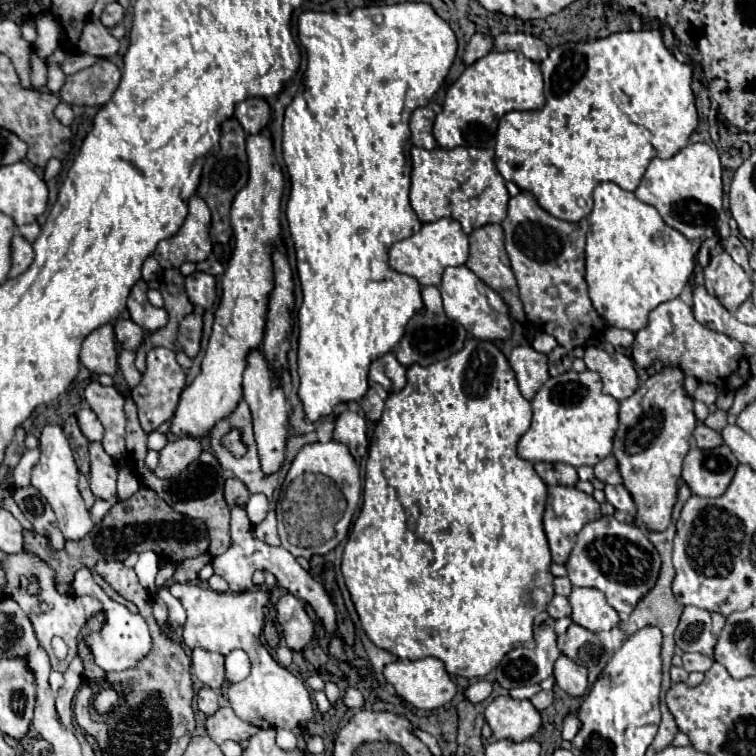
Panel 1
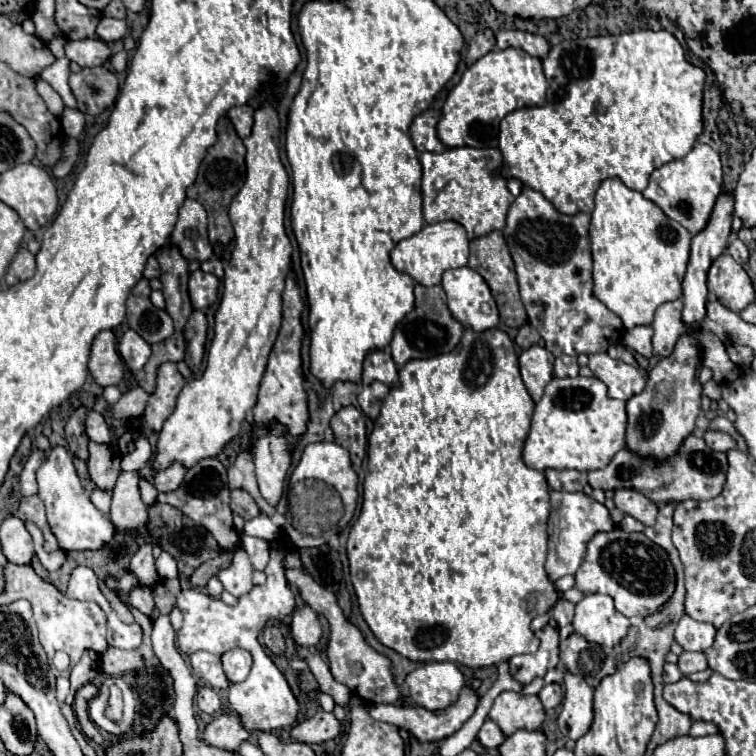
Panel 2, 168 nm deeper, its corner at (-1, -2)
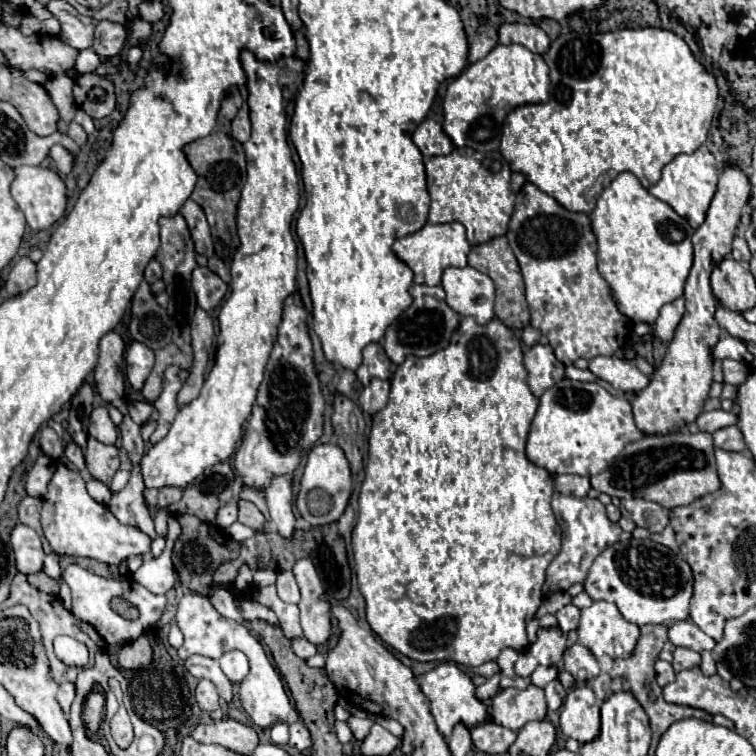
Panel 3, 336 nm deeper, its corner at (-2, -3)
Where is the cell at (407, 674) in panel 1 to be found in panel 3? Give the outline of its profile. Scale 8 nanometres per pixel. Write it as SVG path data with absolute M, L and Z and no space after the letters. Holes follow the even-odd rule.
M440 663L432 671L424 673L420 677L420 689L428 697L428 701L430 701L430 713L434 717L434 721L436 721L438 731L444 737L448 737L452 733L452 729L454 729L456 723L466 723L466 725L474 727L476 723L484 721L484 717L486 717L484 703L480 703L476 699L476 695L474 695L476 687L474 687L472 679L464 671L460 671L454 663Z

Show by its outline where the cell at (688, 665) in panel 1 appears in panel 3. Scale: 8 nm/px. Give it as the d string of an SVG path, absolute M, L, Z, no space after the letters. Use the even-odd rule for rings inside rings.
M678 647L674 651L674 661L672 661L672 667L674 671L684 671L684 669L694 669L694 667L700 667L702 663L702 657L700 653L696 651L690 651L690 649L684 649L684 647Z

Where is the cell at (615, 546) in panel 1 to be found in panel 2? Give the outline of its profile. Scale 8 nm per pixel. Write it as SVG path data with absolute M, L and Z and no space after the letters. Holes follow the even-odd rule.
M615 528L613 532L595 534L589 542L587 556L575 574L575 588L583 594L609 594L615 600L615 608L627 616L645 618L657 614L665 602L673 596L675 590L675 570L669 560L669 554L661 546L649 542L643 532L623 532Z

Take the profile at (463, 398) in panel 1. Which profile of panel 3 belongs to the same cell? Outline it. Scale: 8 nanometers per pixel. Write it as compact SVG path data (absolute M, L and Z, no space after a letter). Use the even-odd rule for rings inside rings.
M464 317L446 349L428 357L408 355L406 361L398 365L392 377L390 401L372 419L365 479L360 489L360 511L352 531L352 551L356 561L358 587L366 601L366 619L372 631L402 655L414 661L454 661L458 665L476 667L494 661L506 647L514 651L524 651L528 647L526 623L542 605L542 583L546 577L546 567L558 553L562 535L556 531L558 523L550 507L550 497L554 491L552 475L546 469L530 463L524 453L528 429L536 409L538 399L532 395L526 383L520 341L500 319L492 319L488 325L478 325L472 317Z

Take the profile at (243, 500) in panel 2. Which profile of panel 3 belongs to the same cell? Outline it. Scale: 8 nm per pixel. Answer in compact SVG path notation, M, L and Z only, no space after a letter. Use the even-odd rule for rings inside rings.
M240 499L240 501L238 501L238 507L240 507L240 509L238 509L238 521L240 521L240 523L244 523L244 525L256 529L256 531L266 531L266 529L268 529L264 515L258 511L258 507L256 507L254 503Z

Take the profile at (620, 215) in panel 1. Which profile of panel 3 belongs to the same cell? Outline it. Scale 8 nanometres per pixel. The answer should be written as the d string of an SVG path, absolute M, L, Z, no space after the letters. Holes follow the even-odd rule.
M620 173L598 197L590 215L592 231L598 239L598 271L610 285L610 293L628 319L634 323L654 323L662 305L682 297L684 281L692 267L692 233L694 229L670 205L650 195L632 173Z

